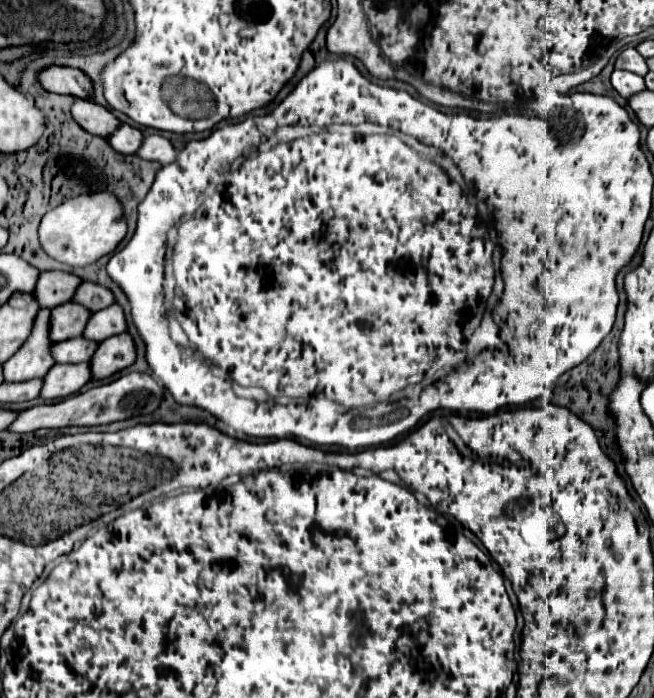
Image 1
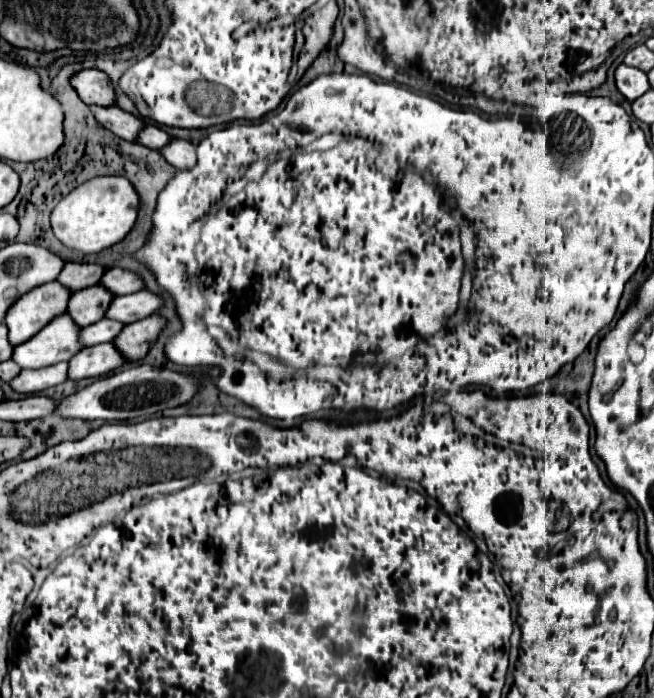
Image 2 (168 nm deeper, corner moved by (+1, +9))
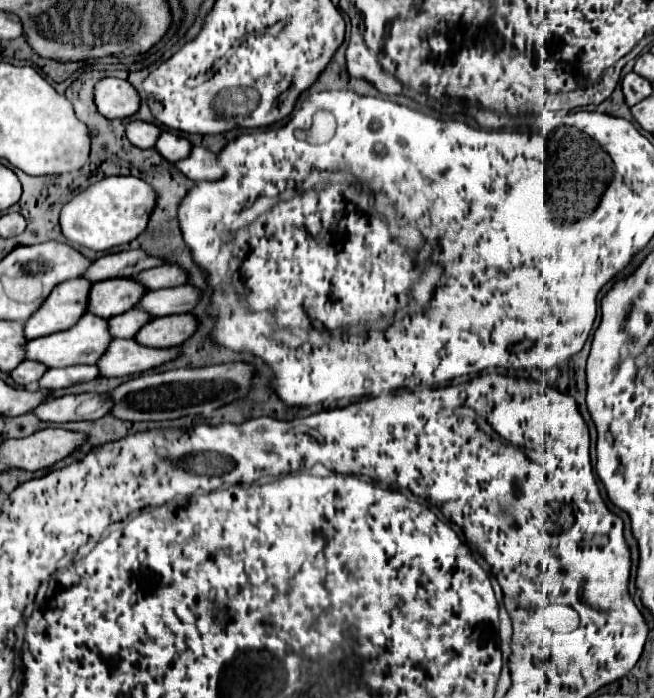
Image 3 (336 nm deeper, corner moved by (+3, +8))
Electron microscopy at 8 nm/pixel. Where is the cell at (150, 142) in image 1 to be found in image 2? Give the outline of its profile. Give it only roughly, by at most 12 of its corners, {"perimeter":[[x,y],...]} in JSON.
{"perimeter":[[171,138],[159,150],[175,168],[195,166],[191,142]]}

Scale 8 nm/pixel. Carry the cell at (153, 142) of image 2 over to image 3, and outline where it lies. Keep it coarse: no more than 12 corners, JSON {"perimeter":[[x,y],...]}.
{"perimeter":[[163,131],[157,149],[171,163],[189,157],[193,145]]}

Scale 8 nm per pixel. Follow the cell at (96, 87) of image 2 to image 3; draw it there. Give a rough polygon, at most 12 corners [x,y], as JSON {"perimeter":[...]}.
{"perimeter":[[101,79],[95,103],[107,119],[127,119],[141,97],[125,79]]}

